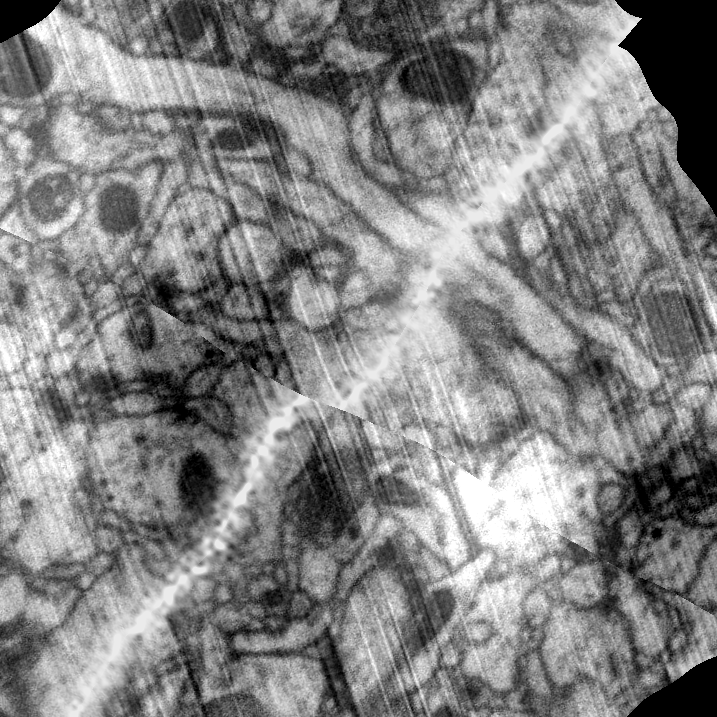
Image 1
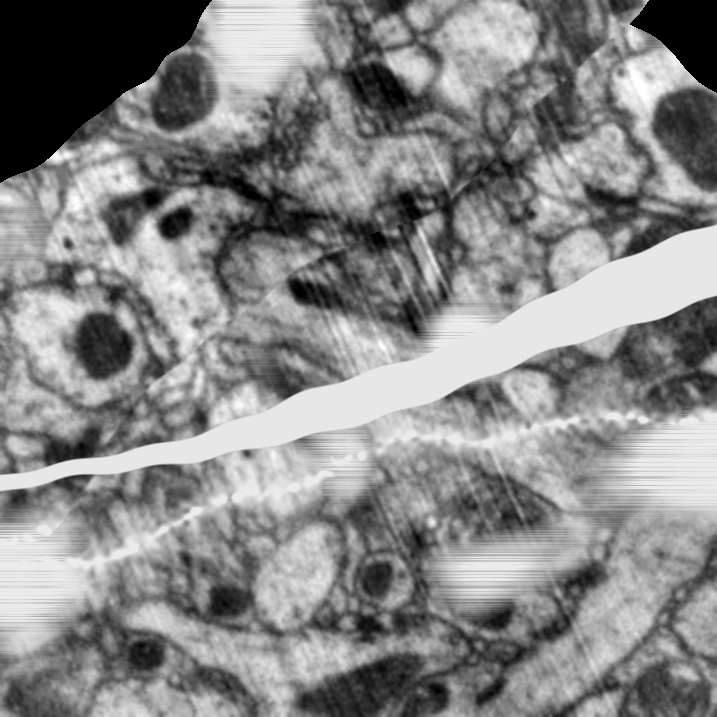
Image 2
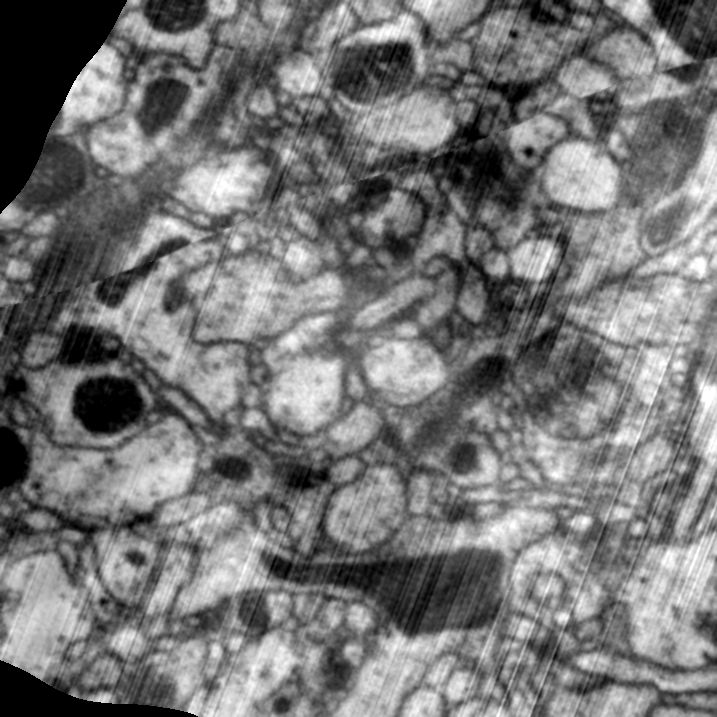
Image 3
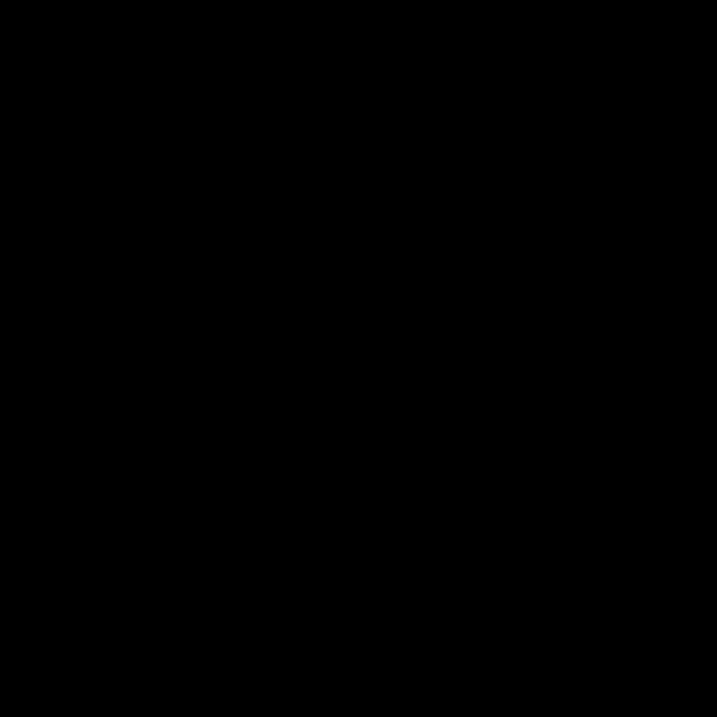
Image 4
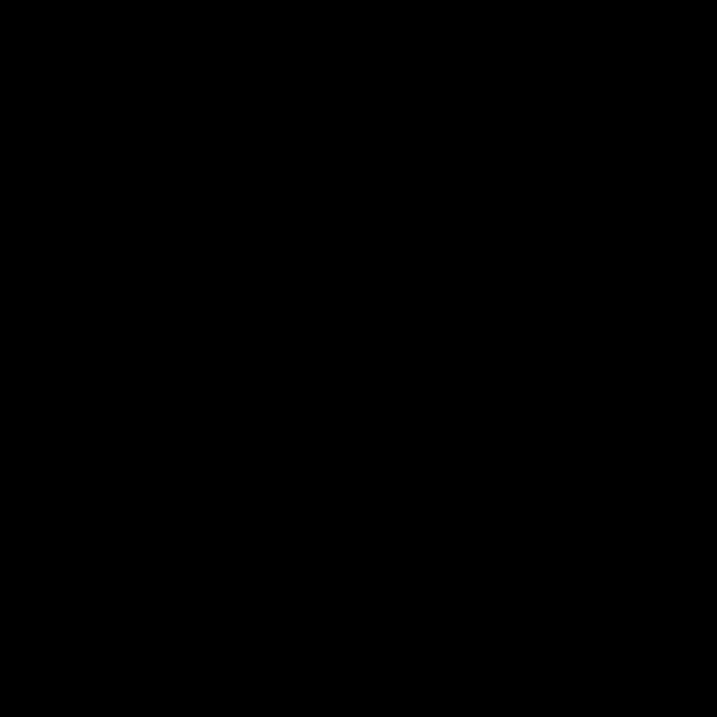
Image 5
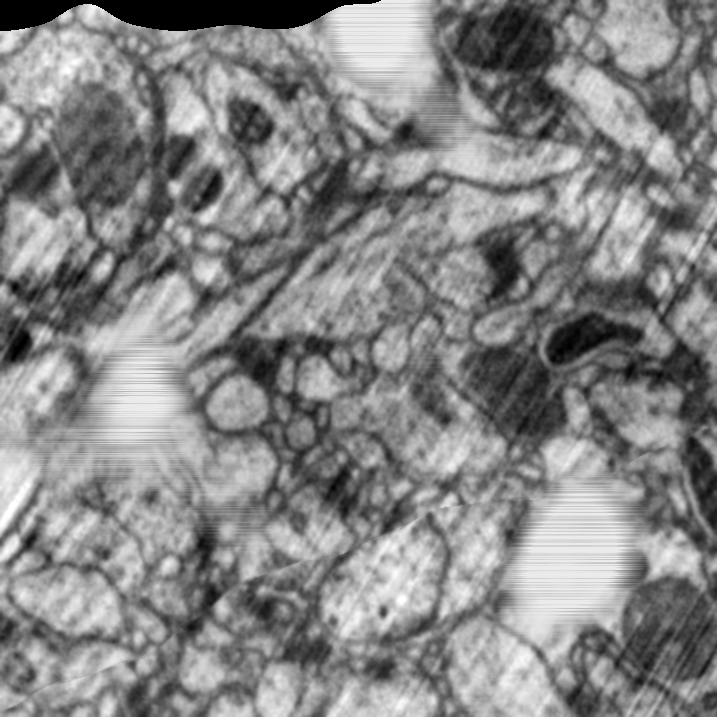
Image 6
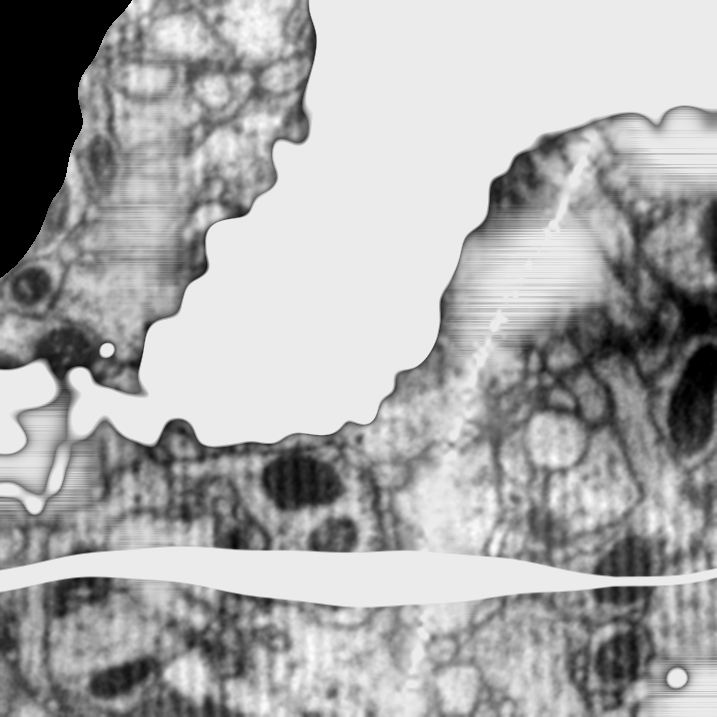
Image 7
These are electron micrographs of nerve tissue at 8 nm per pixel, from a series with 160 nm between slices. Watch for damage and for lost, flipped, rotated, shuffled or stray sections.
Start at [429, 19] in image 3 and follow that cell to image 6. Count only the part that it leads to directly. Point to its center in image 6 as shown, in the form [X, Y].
[78, 603]

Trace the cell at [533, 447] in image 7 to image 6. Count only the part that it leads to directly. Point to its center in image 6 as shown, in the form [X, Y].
[240, 403]

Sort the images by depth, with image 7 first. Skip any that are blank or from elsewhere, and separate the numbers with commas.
7, 1, 6, 3, 2

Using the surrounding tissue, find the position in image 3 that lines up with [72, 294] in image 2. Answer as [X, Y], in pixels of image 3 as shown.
[73, 362]

